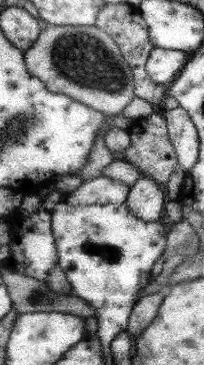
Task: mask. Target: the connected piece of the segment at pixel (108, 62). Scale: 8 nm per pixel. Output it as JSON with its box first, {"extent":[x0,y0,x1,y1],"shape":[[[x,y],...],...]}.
{"extent":[24,25,135,116],"shape":[[[46,25],[36,43],[24,52],[27,70],[39,81],[43,81],[51,93],[61,94],[79,100],[89,108],[103,112],[105,116],[122,115],[123,109],[135,97],[135,84],[132,68],[124,60],[116,41],[104,31],[93,26]]]}

